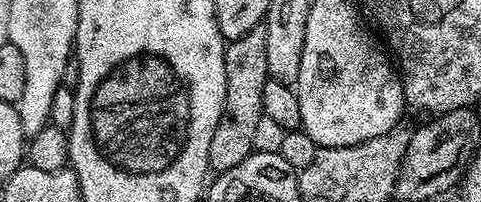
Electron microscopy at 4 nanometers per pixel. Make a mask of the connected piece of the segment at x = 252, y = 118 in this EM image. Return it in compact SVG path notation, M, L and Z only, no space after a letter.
M258 29L247 33L247 37L232 40L225 49L225 72L227 73L227 93L225 94L225 111L221 115L219 125L215 129L215 137L211 137L211 153L209 154L210 172L220 173L239 165L247 156L253 154L257 146L257 129L263 113L263 85L270 79L267 69L267 37L264 30Z

